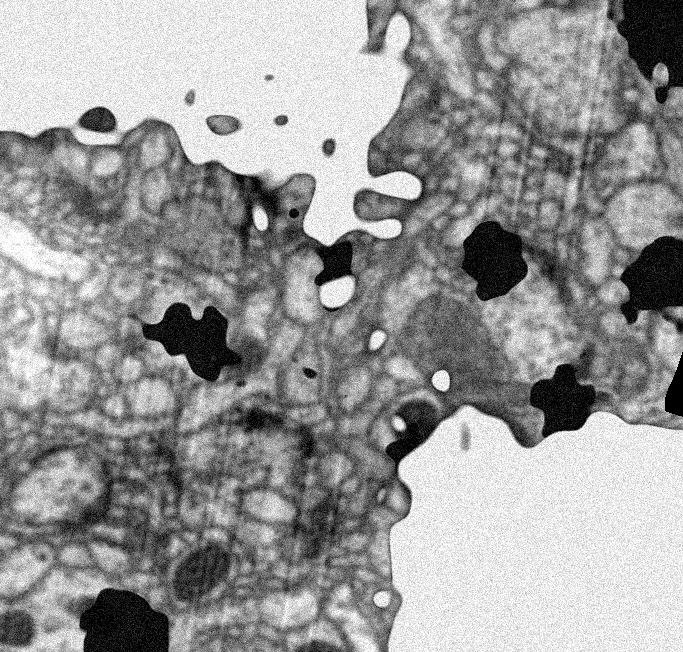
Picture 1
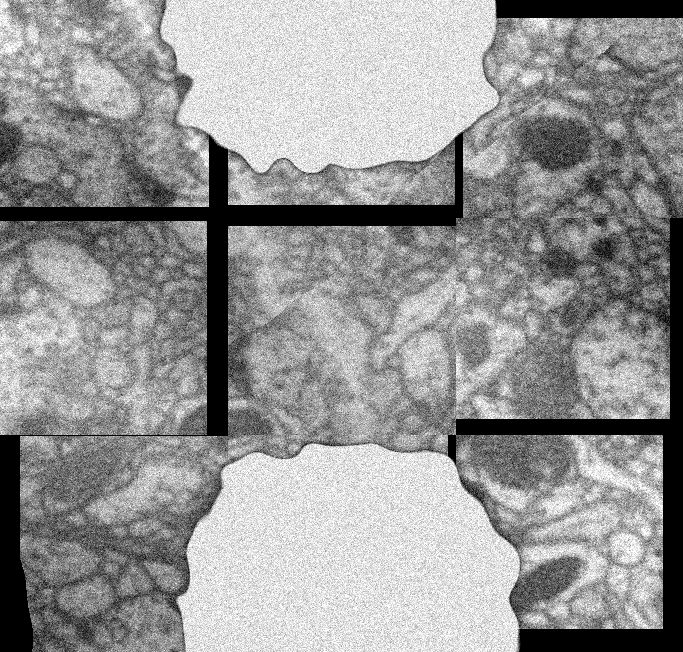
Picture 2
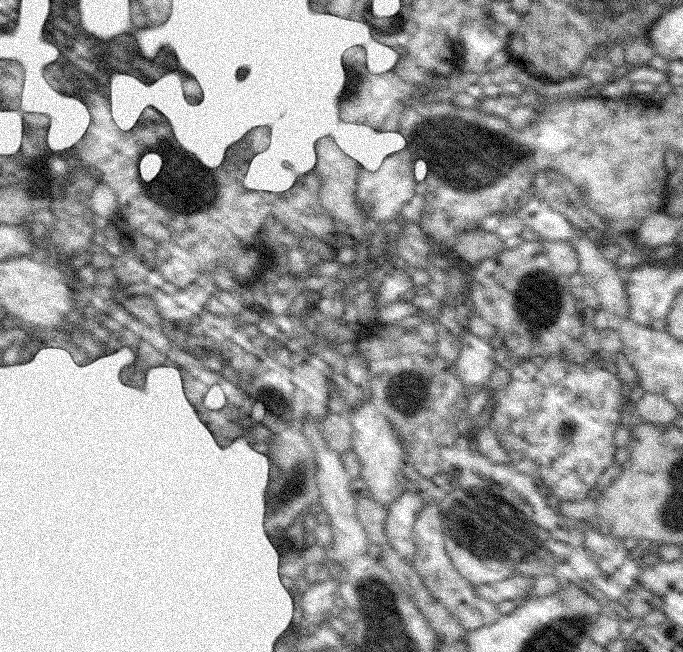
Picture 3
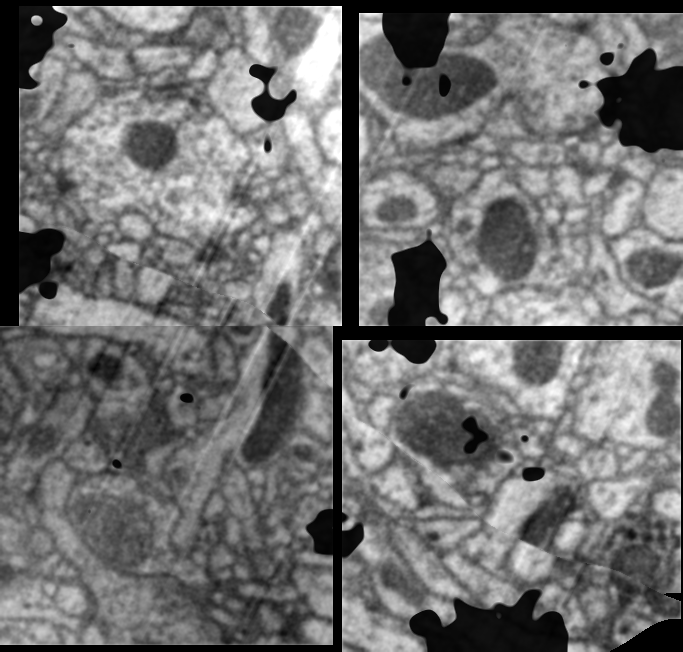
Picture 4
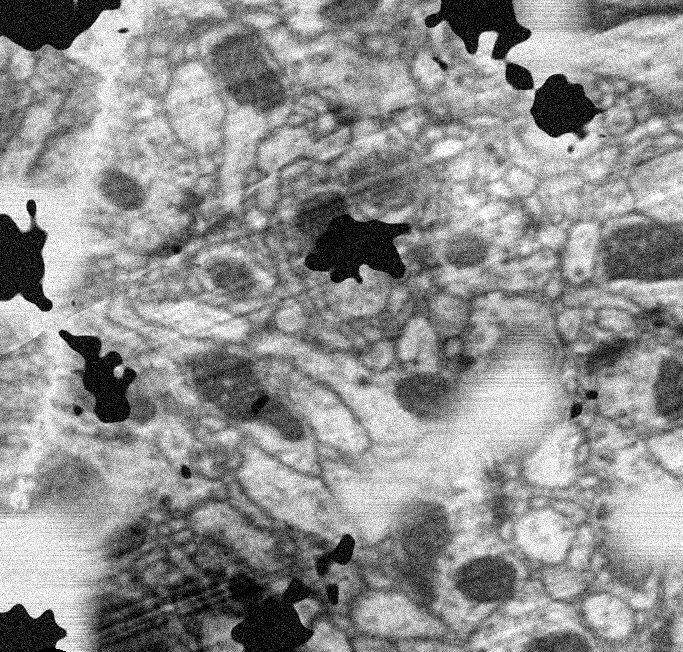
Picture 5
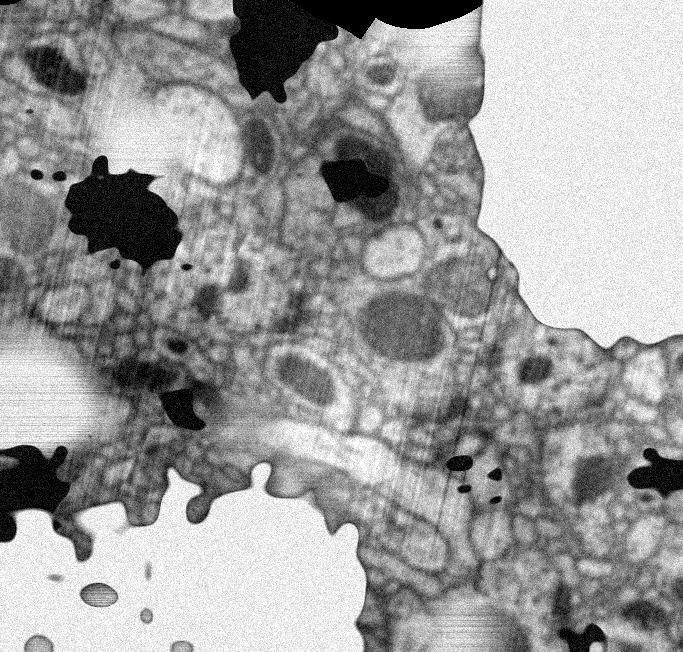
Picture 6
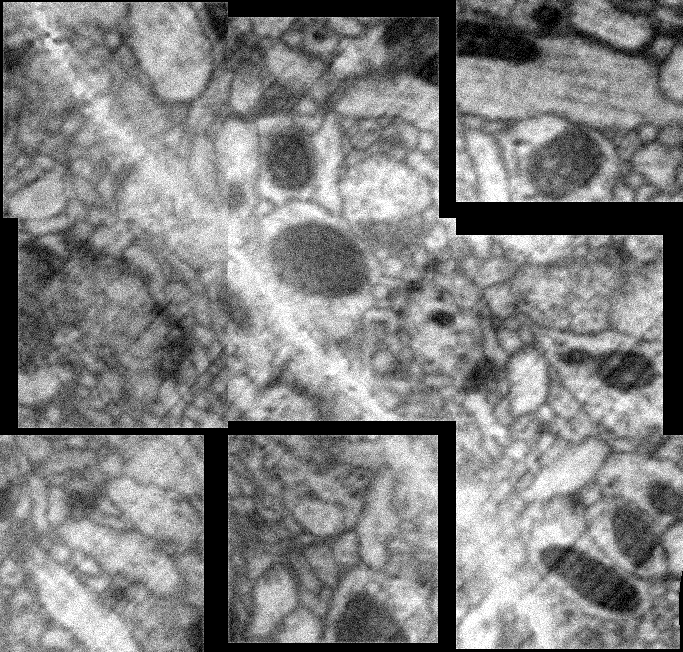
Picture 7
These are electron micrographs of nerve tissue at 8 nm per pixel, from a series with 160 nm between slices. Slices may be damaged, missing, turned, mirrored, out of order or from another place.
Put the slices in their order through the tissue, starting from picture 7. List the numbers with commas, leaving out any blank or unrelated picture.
7, 6, 5, 4, 3, 2, 1

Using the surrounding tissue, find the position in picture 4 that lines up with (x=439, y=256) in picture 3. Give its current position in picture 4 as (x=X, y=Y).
(x=410, y=186)

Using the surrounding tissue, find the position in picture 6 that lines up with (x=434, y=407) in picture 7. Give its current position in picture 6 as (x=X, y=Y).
(x=533, y=463)

